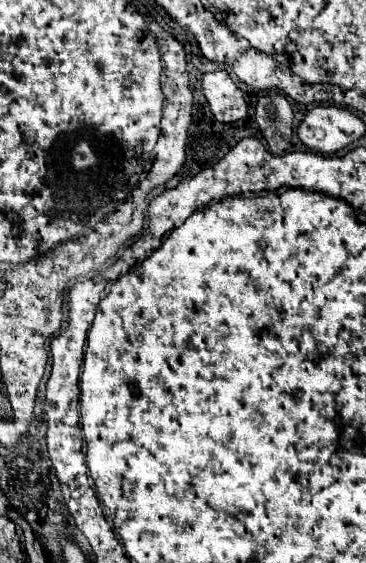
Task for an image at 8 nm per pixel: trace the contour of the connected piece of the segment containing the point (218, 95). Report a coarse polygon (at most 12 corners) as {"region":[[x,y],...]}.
{"region":[[225,70],[203,76],[219,122],[247,116],[243,92]]}

